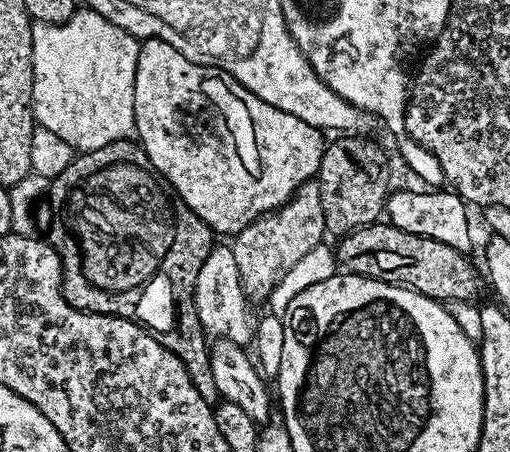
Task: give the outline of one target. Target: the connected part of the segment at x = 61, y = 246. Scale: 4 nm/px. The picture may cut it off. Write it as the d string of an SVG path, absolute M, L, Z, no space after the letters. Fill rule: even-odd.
M115 139L111 145L103 145L103 149L78 154L71 161L71 165L67 165L67 169L63 169L63 173L59 173L52 179L48 194L53 195L53 203L57 208L53 211L53 228L50 229L49 235L47 234L47 239L56 249L58 257L61 258L61 293L65 300L80 311L91 311L94 315L118 315L121 319L131 319L134 323L140 323L142 327L156 336L159 345L163 345L169 351L180 353L182 365L187 369L195 389L199 389L199 397L203 397L203 401L207 401L210 405L216 404L219 396L215 385L215 376L211 374L211 357L206 350L207 343L201 339L188 339L185 336L188 331L198 330L199 327L193 294L199 269L202 268L208 254L215 246L213 230L176 193L171 194L169 182L153 168L144 150L136 142L128 139Z

